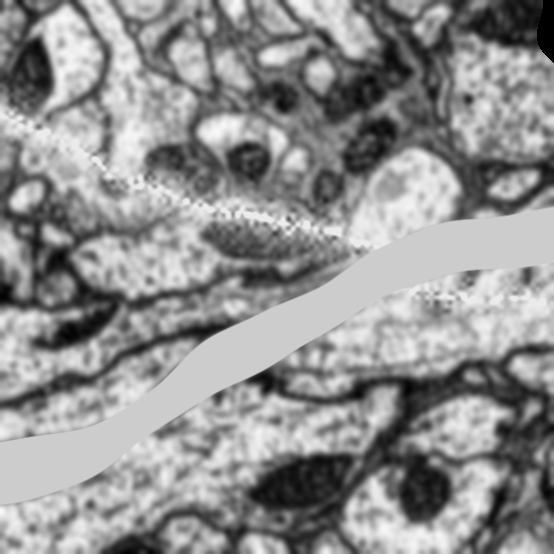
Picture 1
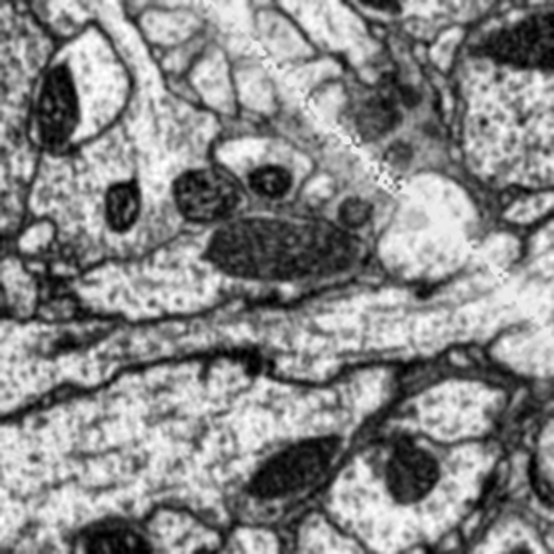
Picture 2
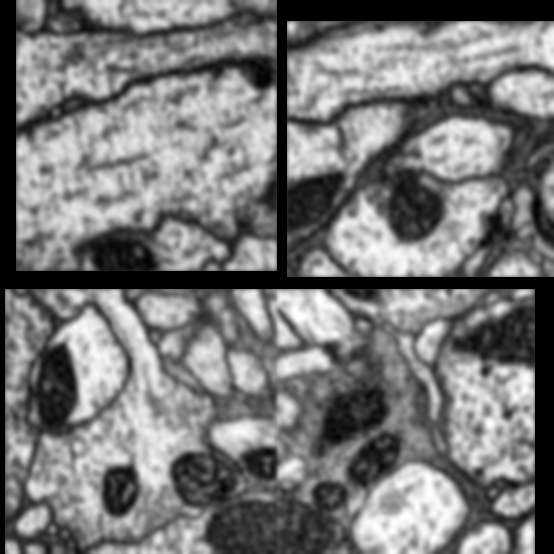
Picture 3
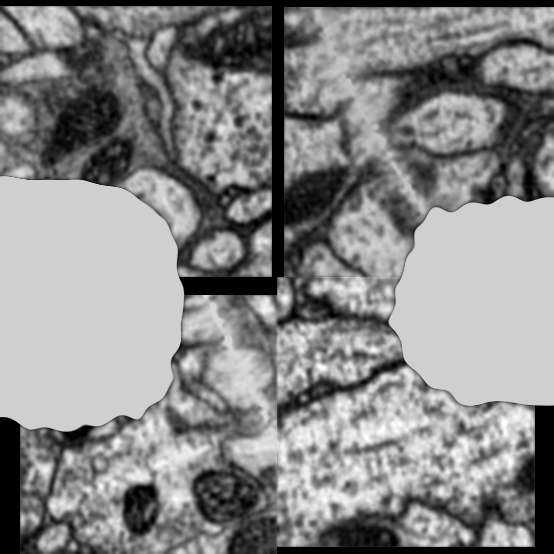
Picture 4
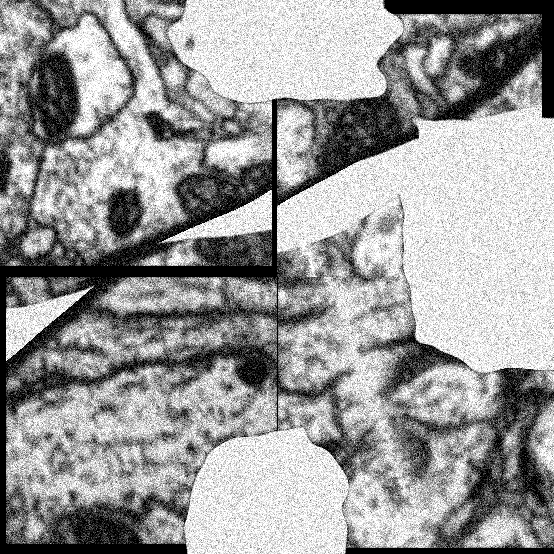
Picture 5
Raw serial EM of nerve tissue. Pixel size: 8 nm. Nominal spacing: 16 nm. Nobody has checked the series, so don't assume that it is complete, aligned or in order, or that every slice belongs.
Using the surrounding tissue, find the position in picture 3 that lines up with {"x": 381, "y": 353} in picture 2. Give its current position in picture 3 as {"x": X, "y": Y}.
{"x": 384, "y": 92}

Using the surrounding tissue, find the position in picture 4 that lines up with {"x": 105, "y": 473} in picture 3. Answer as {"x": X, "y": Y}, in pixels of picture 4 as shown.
{"x": 126, "y": 490}

